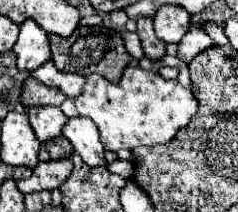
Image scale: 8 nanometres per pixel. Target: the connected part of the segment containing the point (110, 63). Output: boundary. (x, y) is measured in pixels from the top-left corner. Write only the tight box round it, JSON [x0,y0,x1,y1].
[48,27,132,83]

